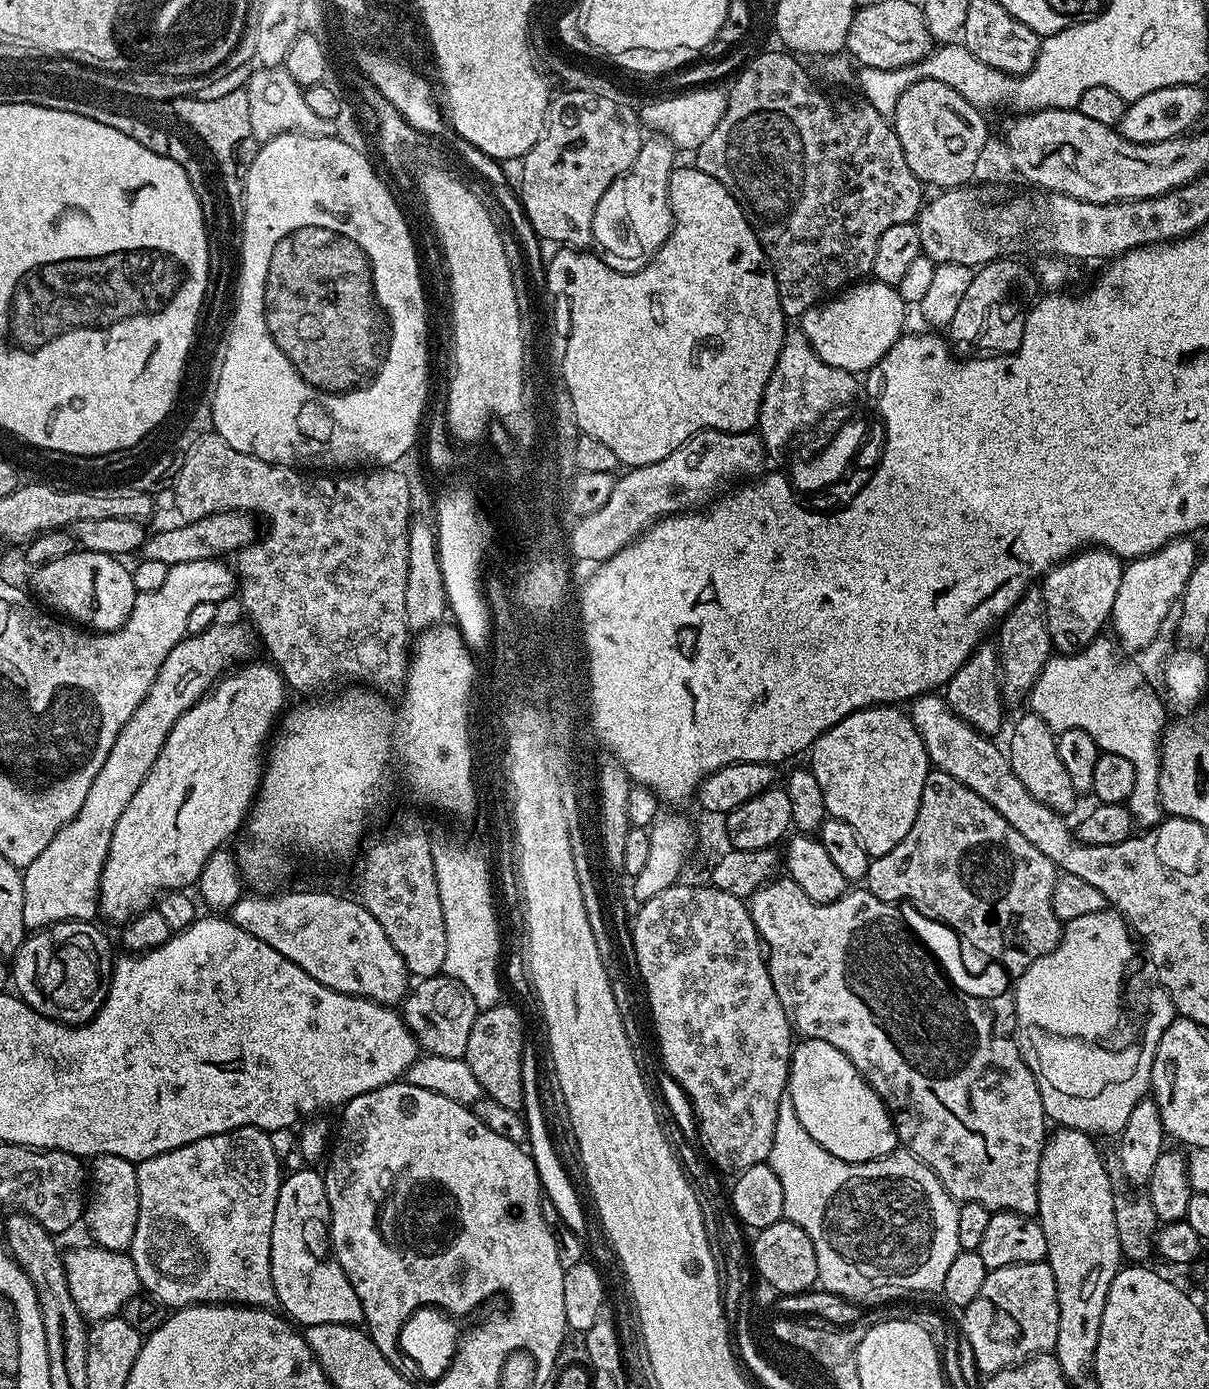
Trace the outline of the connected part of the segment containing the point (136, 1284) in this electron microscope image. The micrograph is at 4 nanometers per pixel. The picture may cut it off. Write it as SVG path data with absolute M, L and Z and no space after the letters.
M89 1247L72 1248L63 1253L66 1282L70 1286L74 1306L78 1306L85 1321L109 1320L112 1316L121 1315L128 1301L141 1291L138 1270L127 1251Z

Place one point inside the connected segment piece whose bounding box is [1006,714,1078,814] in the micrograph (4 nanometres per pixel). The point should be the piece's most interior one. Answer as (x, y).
(1032, 748)

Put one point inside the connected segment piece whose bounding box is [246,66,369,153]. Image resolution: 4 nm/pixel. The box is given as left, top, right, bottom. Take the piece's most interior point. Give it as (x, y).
(277, 104)

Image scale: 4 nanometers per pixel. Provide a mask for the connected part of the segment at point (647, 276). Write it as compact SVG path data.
M694 166L688 168L673 167L672 177L670 178L670 190L668 197L670 198L670 206L672 207L672 233L666 238L666 242L658 250L658 254L654 254L654 258L644 268L639 268L636 272L619 272L613 268L607 259L599 260L596 256L591 256L591 251L577 250L571 246L561 247L547 261L550 266L550 286L560 293L565 301L572 303L572 329L566 332L566 354L564 355L563 377L565 386L570 398L573 399L575 413L578 416L578 426L581 433L590 438L598 438L598 442L602 442L606 446L610 446L610 450L614 450L614 454L620 460L621 465L628 468L637 468L638 466L646 466L650 462L662 462L662 458L666 458L666 454L674 454L674 450L678 450L678 446L693 436L696 432L701 432L703 428L713 428L719 432L750 432L757 427L760 419L760 407L762 406L762 398L766 390L766 382L770 382L770 374L774 374L774 366L778 362L778 356L784 345L784 333L786 331L786 317L782 310L782 302L780 301L780 291L776 285L776 279L772 273L772 267L768 265L766 254L762 250L762 246L758 242L758 238L754 234L754 230L750 226L750 222L744 217L744 212L740 208L740 204L726 190L726 186L722 186L722 182L718 182L714 178L710 178L710 174L706 174L702 170L698 170Z

